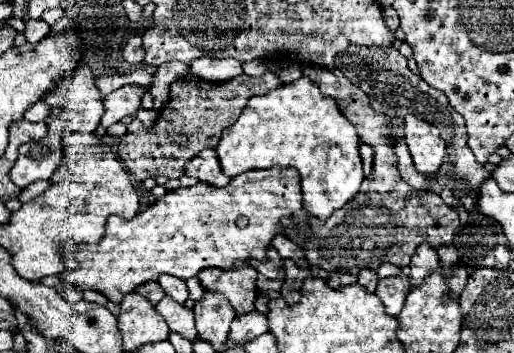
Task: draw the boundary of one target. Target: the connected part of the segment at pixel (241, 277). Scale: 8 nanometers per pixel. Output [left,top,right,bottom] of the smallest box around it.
[198,266,258,316]

